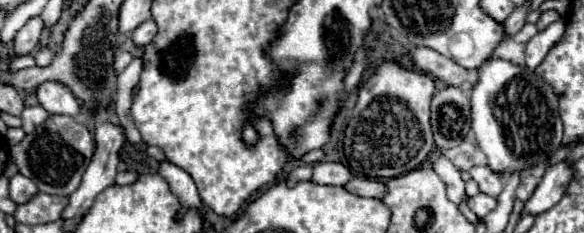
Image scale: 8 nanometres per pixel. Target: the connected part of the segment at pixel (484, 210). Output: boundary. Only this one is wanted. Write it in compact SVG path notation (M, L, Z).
M478 193L474 197L468 199L468 207L478 215L478 217L486 217L492 209L496 209L498 205L498 199L492 197L492 195L486 195L486 193Z

